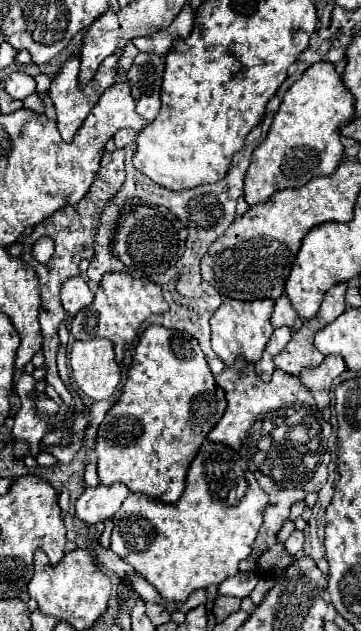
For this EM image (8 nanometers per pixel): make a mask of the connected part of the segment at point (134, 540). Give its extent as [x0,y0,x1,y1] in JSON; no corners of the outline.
[111,440,269,600]

